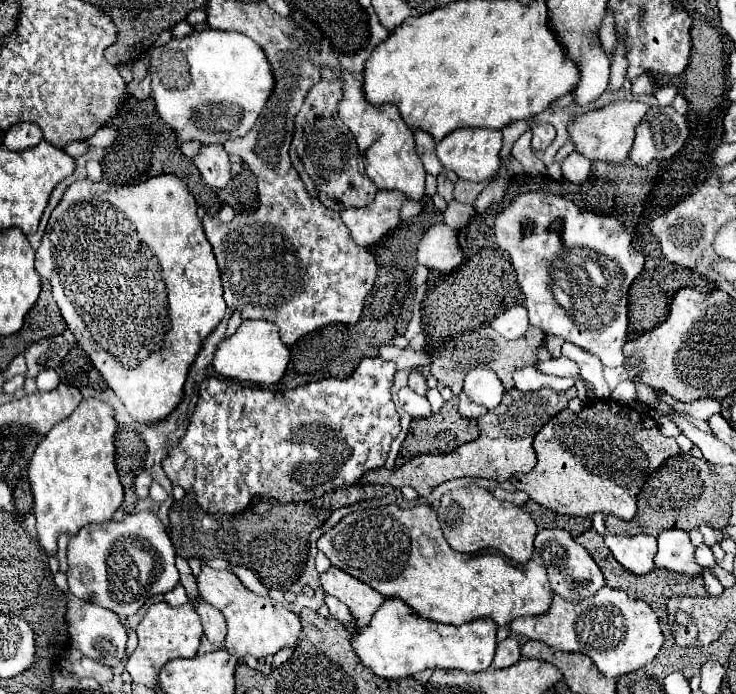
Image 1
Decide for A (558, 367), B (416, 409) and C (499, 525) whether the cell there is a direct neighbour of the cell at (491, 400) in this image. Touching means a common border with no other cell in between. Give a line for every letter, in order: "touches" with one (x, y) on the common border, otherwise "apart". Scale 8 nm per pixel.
A: apart
B: apart
C: apart

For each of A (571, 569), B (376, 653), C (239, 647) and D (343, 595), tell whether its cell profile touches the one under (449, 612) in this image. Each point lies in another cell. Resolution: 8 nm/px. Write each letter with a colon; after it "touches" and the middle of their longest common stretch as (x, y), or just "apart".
A: touches (546, 573)
B: touches (437, 620)
C: apart
D: touches (359, 580)

